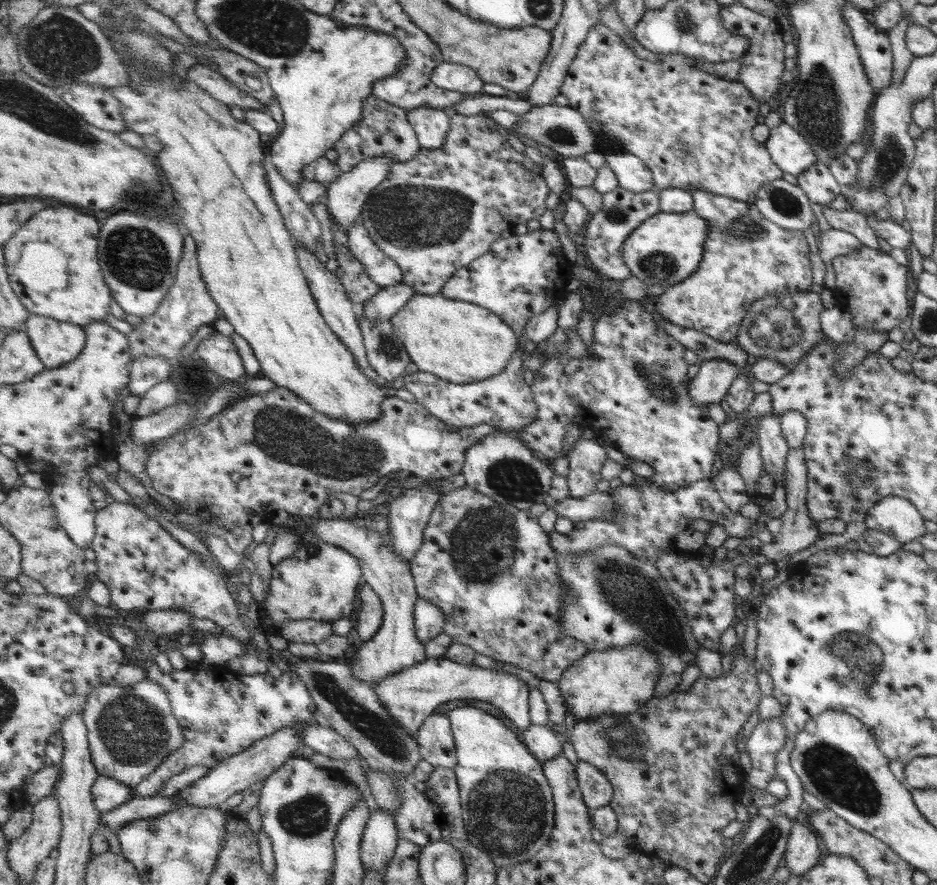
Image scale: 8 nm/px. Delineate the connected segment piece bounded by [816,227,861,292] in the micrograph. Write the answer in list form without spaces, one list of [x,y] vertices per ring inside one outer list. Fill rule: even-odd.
[[[829,228],[825,232],[820,232],[816,237],[817,249],[819,256],[825,265],[825,278],[823,285],[832,292],[834,290],[834,272],[831,266],[831,259],[837,255],[845,255],[854,253],[861,248],[861,243],[857,241],[851,234],[839,230]]]

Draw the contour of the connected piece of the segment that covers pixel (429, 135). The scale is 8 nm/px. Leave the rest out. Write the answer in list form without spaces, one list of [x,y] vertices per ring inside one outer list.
[[[419,107],[409,112],[409,120],[415,128],[422,149],[439,149],[451,128],[451,118],[442,109]]]

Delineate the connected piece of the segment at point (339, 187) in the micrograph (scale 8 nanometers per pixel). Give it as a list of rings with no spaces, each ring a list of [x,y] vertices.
[[[390,154],[367,158],[367,161],[360,163],[351,172],[340,172],[338,178],[333,183],[327,185],[325,205],[334,217],[334,222],[341,226],[345,233],[350,230],[354,222],[362,215],[369,195],[390,177],[391,170],[393,170],[391,166],[395,166],[395,162],[399,162],[399,158],[394,158]]]

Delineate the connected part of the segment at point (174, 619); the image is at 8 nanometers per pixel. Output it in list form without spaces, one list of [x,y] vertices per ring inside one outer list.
[[[157,610],[143,613],[141,623],[156,636],[175,634],[191,627],[191,614],[181,610]]]

